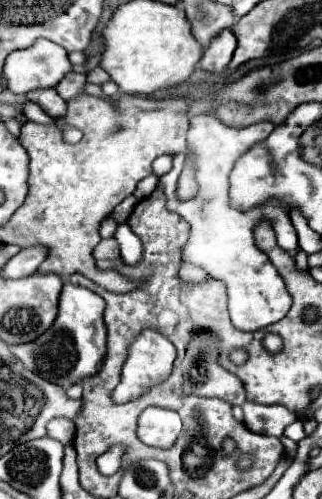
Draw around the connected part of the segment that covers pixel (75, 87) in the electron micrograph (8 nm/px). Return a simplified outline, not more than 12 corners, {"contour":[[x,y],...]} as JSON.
{"contour":[[66,74],[56,86],[64,100],[74,100],[84,92],[86,76]]}

